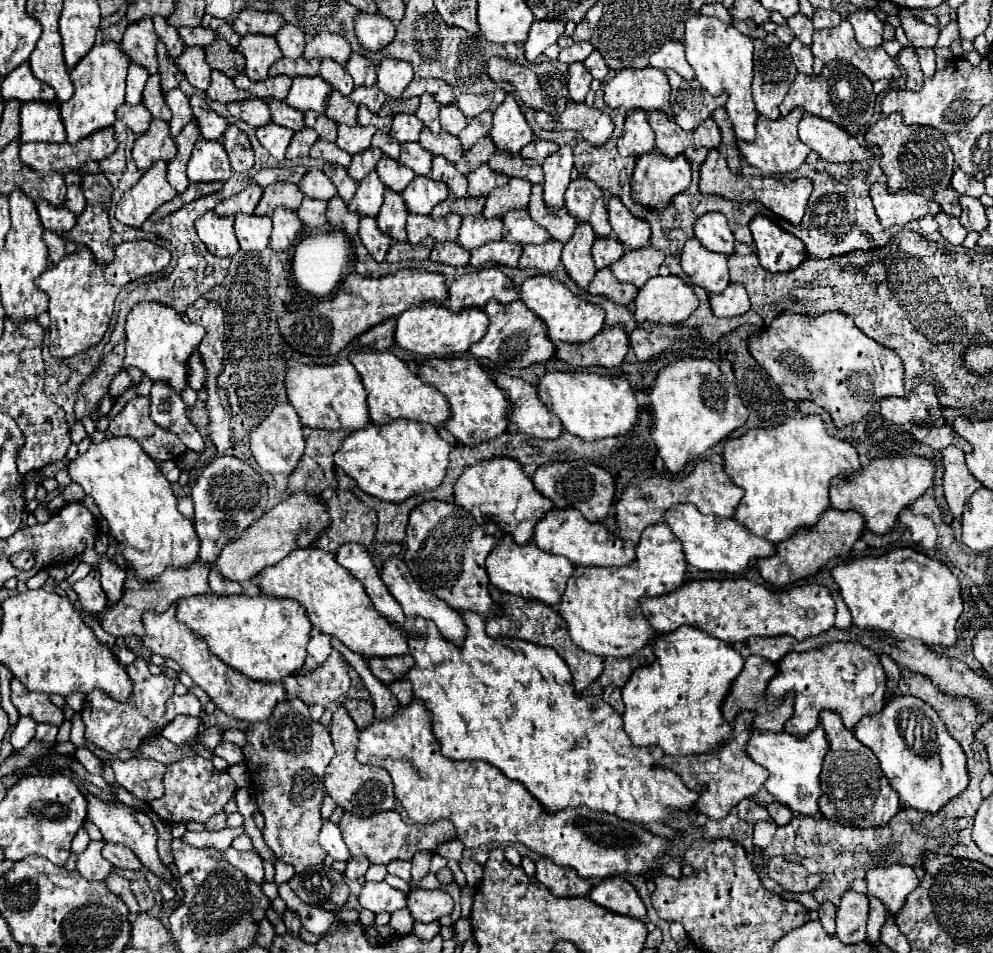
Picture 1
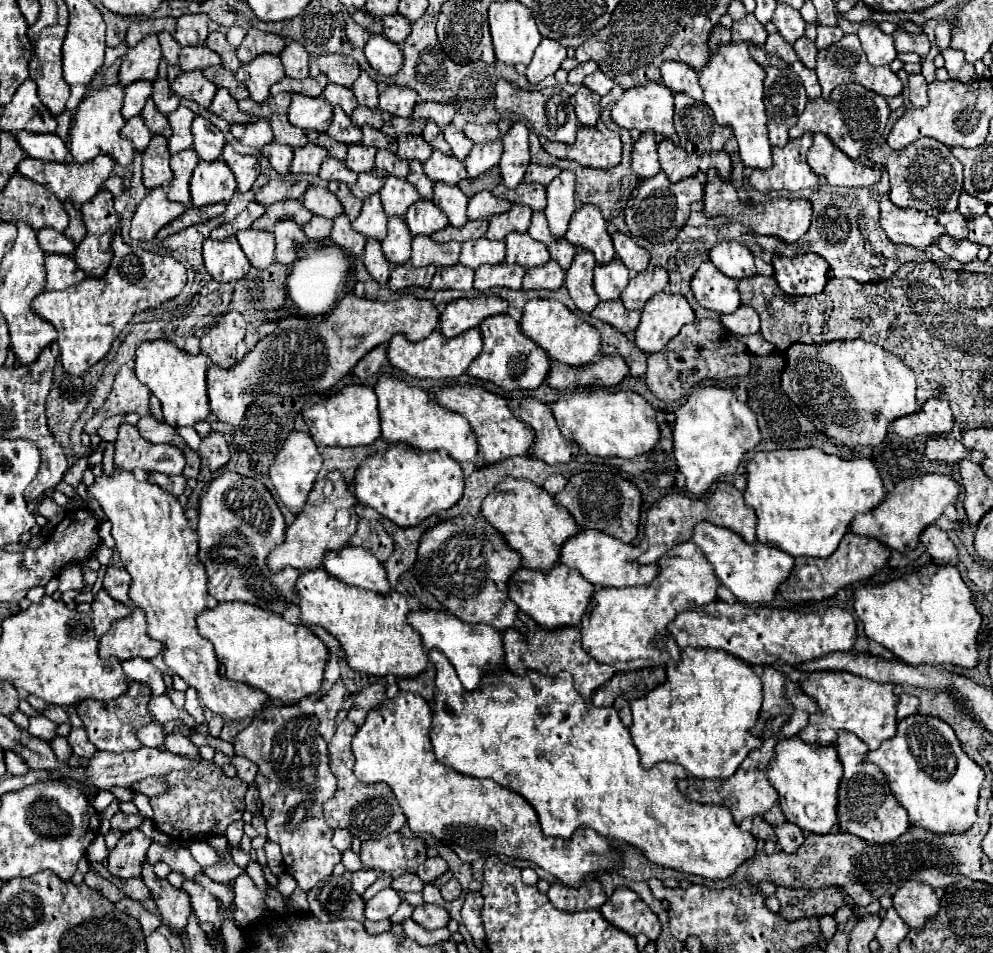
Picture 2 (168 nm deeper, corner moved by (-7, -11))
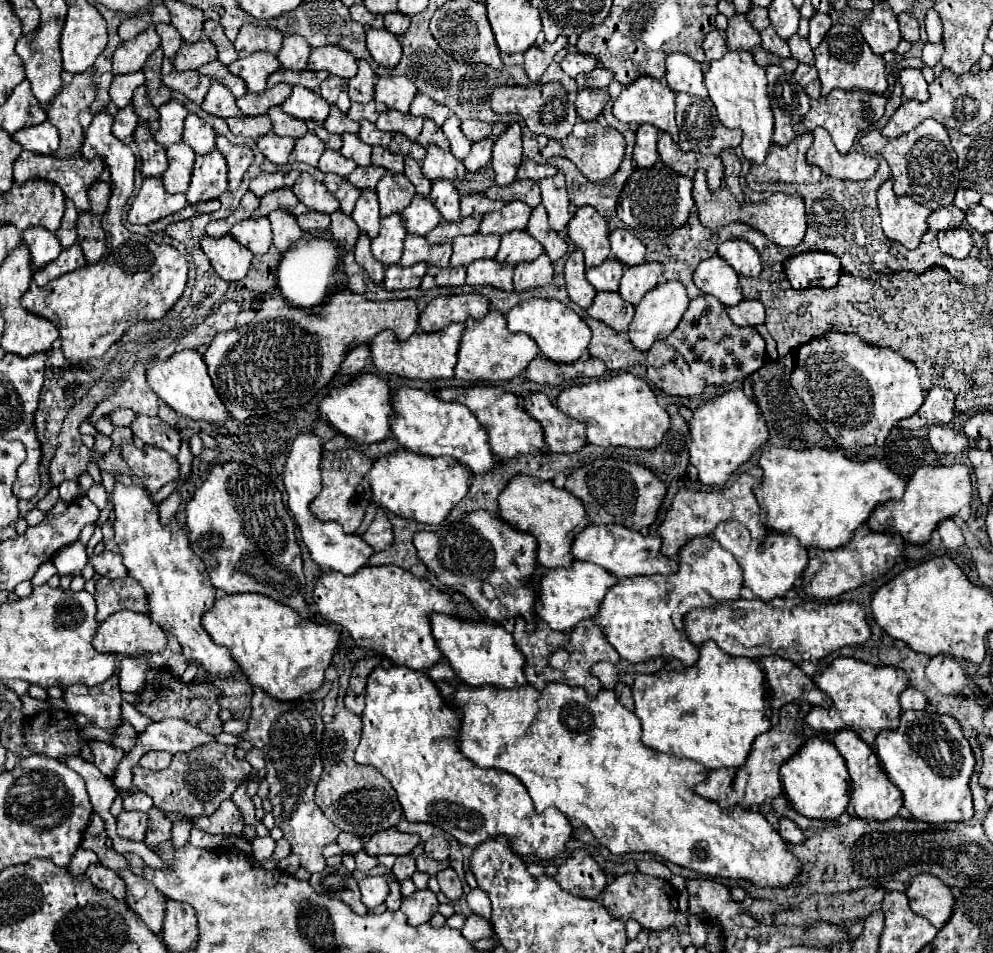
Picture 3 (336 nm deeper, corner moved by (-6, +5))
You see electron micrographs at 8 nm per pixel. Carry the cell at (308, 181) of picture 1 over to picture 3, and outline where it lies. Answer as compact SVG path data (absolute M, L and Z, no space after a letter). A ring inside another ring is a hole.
M303 172L299 176L299 180L293 186L293 192L309 210L317 210L317 212L325 212L325 214L339 210L339 200L335 200L335 196L331 192L327 192L323 182L317 182L307 172Z

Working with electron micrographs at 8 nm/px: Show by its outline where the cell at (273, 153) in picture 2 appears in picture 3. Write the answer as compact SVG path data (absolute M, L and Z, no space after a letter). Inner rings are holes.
M269 132L257 138L257 146L265 154L265 158L271 160L273 164L285 164L295 146L295 140L287 136L275 136L273 132Z

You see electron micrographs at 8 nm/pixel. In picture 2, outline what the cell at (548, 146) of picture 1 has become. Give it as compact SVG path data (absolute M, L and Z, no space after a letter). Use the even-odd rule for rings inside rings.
M530 164L524 176L524 182L536 182L542 186L548 186L556 176L560 174L560 170L556 166L538 166L538 164Z

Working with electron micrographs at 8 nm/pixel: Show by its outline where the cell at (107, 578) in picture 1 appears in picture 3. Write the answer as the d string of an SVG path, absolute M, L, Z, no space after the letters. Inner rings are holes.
M105 550L103 554L93 556L91 564L93 564L95 572L101 574L101 576L115 578L115 580L127 576L127 568L125 568L125 564L123 564L123 556L121 556L121 554L113 554L113 552Z

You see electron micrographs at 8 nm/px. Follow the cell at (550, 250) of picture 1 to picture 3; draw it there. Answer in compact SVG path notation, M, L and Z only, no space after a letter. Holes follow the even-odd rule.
M541 254L537 260L531 262L519 262L515 266L515 276L513 284L517 292L529 290L533 286L543 286L553 280L553 262L549 260L547 254Z

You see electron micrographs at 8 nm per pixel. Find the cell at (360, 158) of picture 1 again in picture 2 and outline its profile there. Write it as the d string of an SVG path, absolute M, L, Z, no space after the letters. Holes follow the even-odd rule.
M372 170L366 174L358 174L358 182L352 186L352 194L360 200L380 192L380 188L384 186L386 180L386 172L384 170Z

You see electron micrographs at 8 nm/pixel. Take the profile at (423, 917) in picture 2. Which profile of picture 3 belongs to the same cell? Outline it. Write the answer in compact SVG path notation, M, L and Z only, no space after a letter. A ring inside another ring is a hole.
M429 888L417 890L409 898L403 898L401 902L401 910L405 912L411 926L427 924L433 918L433 914L437 914L437 908L439 908L437 896Z

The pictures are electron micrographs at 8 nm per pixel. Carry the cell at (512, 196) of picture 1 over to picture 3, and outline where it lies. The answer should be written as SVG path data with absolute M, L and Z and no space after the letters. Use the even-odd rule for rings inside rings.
M519 200L507 202L499 212L487 212L481 220L481 234L507 234L511 230L525 230L531 208Z

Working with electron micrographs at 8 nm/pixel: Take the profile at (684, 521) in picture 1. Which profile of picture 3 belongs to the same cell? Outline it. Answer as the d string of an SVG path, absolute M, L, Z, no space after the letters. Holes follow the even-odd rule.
M729 520L721 522L713 530L713 538L735 556L741 572L743 572L743 584L761 600L771 600L775 596L783 596L787 590L793 588L793 584L799 580L801 572L807 566L807 550L799 546L799 542L793 536L787 534L775 534L769 532L763 542L751 540L747 528L743 524Z

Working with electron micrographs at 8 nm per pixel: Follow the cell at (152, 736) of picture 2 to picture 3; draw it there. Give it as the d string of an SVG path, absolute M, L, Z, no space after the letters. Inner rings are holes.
M127 700L123 702L123 718L137 730L137 732L143 732L147 730L147 726L151 724L151 718L149 716L143 716L135 706L131 706Z

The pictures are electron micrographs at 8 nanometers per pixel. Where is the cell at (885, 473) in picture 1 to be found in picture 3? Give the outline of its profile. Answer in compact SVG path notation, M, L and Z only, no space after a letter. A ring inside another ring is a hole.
M965 464L953 466L921 466L907 480L905 494L899 500L883 502L869 514L867 526L873 532L897 532L905 542L925 544L943 518L955 516L963 506L971 504L971 480Z

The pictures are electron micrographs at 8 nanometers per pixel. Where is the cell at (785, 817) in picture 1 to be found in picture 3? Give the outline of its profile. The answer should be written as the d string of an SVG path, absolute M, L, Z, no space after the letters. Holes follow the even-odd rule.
M781 818L779 820L779 836L789 842L789 844L801 844L805 840L803 830L789 818Z

